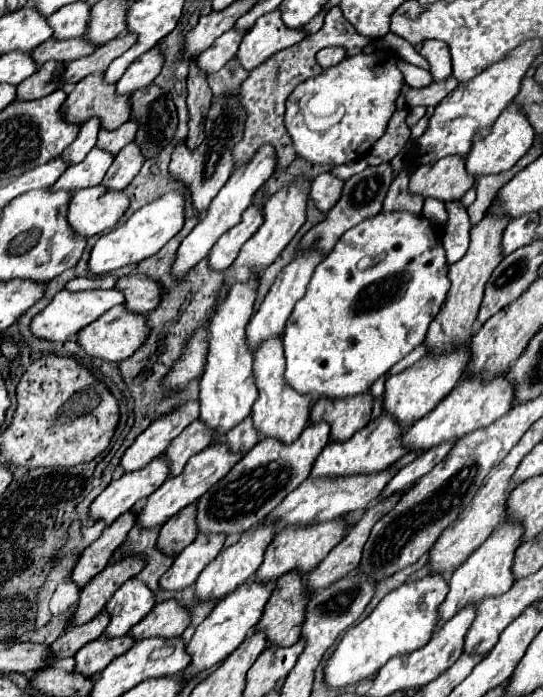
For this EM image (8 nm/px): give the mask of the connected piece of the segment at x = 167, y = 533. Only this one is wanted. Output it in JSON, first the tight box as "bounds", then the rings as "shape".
{"bounds":[157,504,197,556],"shape":[[[189,504],[187,508],[177,512],[173,518],[169,518],[161,528],[157,548],[161,548],[161,552],[169,552],[171,556],[177,556],[197,536],[195,518],[197,518],[197,504]]]}

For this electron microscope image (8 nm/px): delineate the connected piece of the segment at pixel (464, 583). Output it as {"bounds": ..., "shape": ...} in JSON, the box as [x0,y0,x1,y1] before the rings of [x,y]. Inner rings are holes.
{"bounds":[439,520,523,624],"shape":[[[505,520],[499,528],[493,530],[493,534],[459,568],[455,568],[455,572],[453,572],[453,576],[449,580],[449,594],[447,594],[445,602],[439,608],[439,614],[441,614],[439,624],[445,624],[465,604],[469,604],[469,602],[479,604],[487,596],[497,596],[497,594],[503,594],[505,590],[511,588],[511,584],[515,582],[515,578],[513,578],[515,550],[521,544],[521,536],[523,536],[521,524],[519,522],[515,524],[513,520]]]}

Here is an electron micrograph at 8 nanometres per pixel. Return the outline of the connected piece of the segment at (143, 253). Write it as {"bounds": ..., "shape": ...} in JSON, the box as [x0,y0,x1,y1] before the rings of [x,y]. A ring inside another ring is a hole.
{"bounds":[89,192,185,274],"shape":[[[167,192],[155,202],[137,210],[125,224],[101,236],[91,252],[89,270],[93,274],[107,274],[127,264],[139,264],[141,260],[155,256],[183,228],[183,224],[185,224],[185,194]]]}

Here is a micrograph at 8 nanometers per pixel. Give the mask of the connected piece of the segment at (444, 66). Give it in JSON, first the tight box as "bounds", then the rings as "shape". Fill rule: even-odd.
{"bounds":[419,40,451,80],"shape":[[[427,40],[423,42],[419,54],[429,62],[433,80],[445,80],[451,76],[451,54],[449,46],[441,40]]]}

